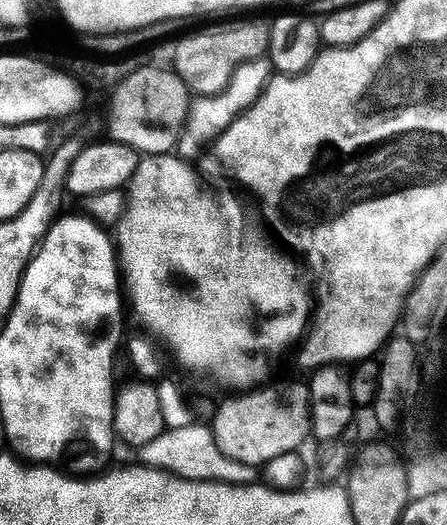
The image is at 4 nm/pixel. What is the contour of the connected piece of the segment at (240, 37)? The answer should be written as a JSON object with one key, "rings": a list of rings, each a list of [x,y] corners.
{"rings":[[[224,18],[221,24],[212,24],[209,28],[181,35],[172,48],[171,67],[196,96],[212,96],[220,92],[232,80],[238,66],[261,59],[269,51],[268,28],[262,21],[228,19],[232,18]]]}

